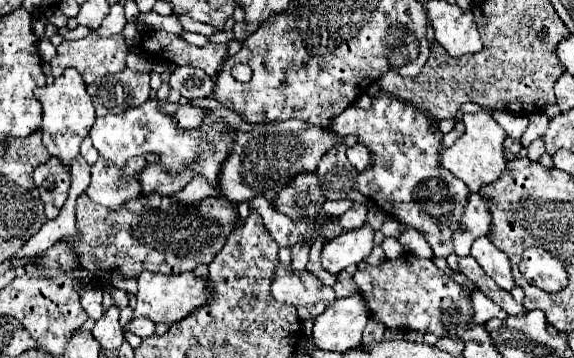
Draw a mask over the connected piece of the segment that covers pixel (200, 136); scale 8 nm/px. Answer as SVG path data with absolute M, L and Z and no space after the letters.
M157 97L145 101L141 107L127 109L121 115L105 115L95 121L91 127L93 147L101 157L107 157L119 171L127 167L131 157L141 155L159 155L157 165L165 169L171 177L179 177L181 171L193 171L209 181L213 189L219 187L219 167L223 167L225 157L229 157L231 145L235 145L235 129L225 121L201 123L193 129L181 129L171 115L159 109Z

